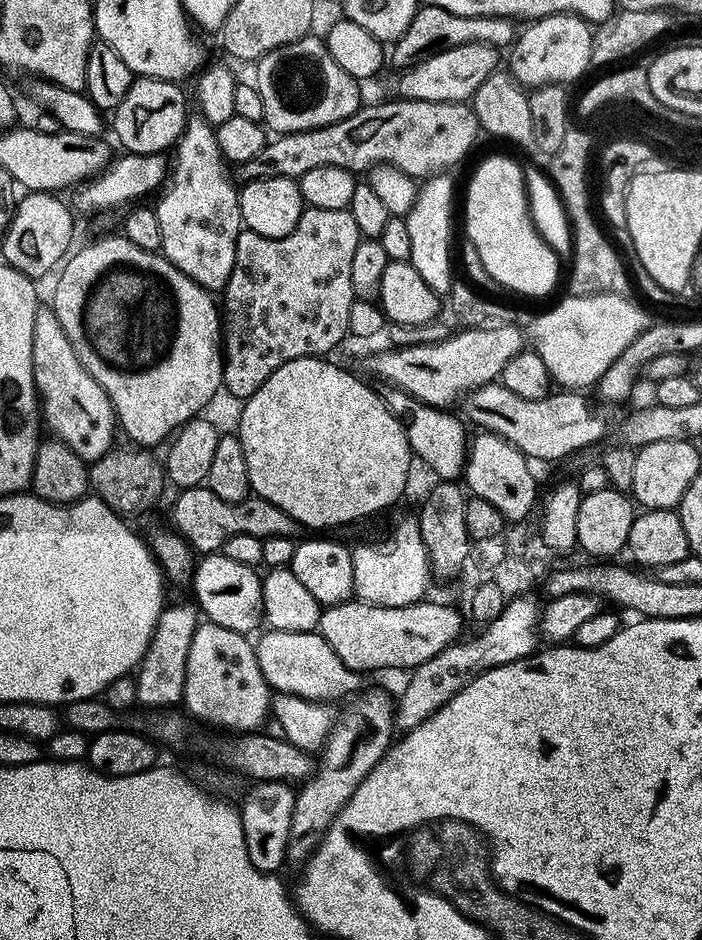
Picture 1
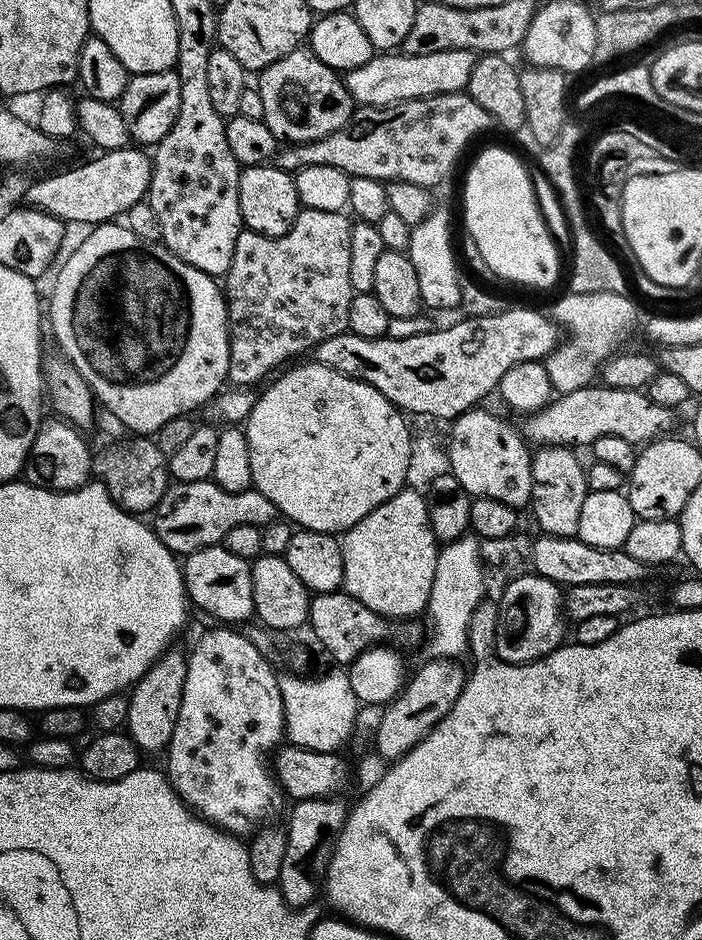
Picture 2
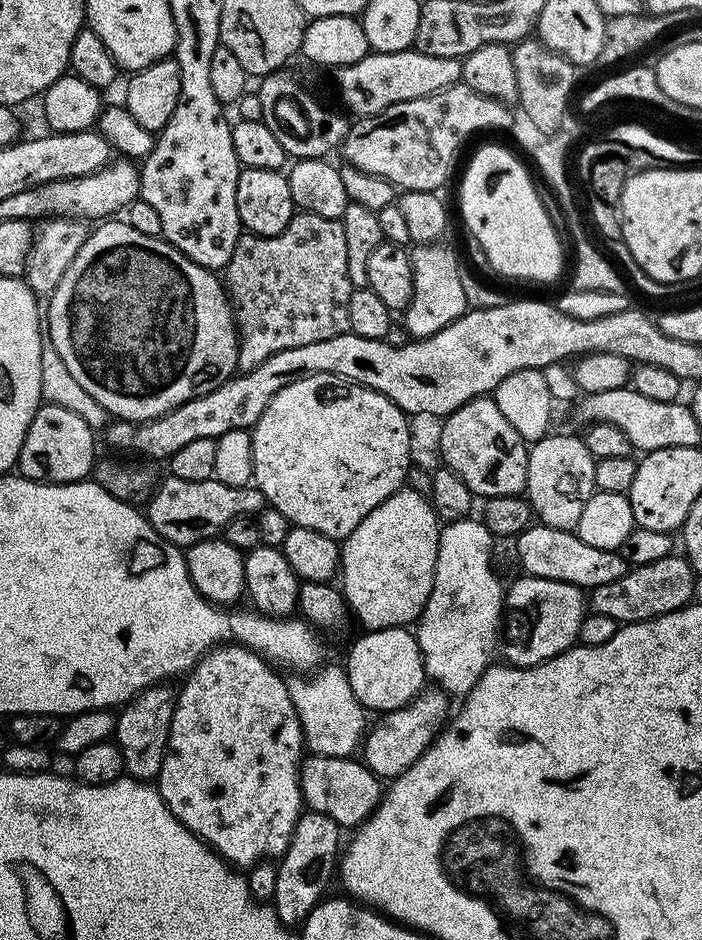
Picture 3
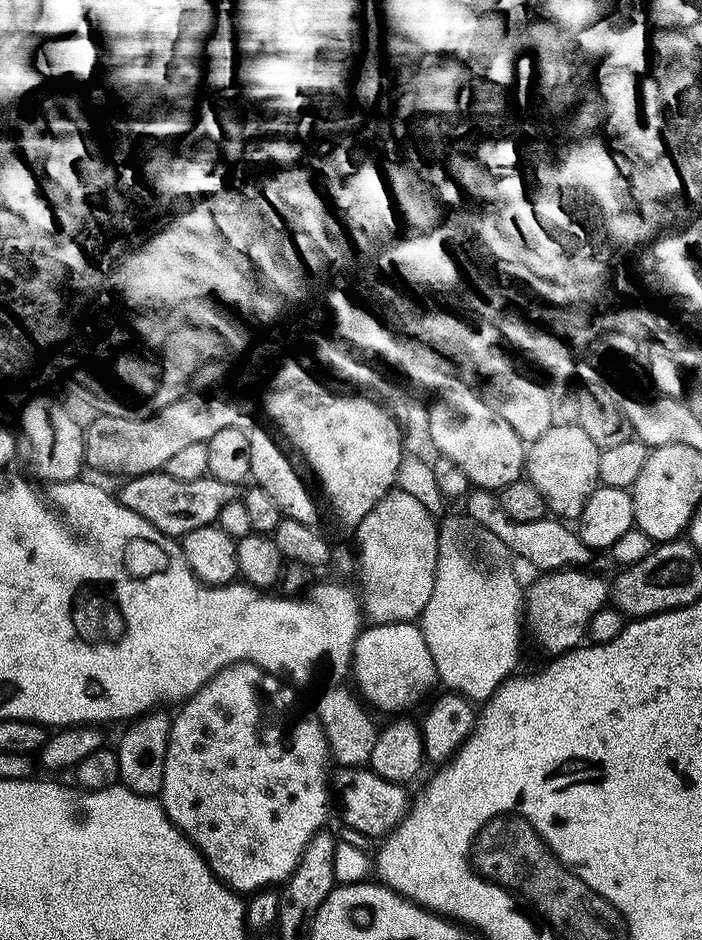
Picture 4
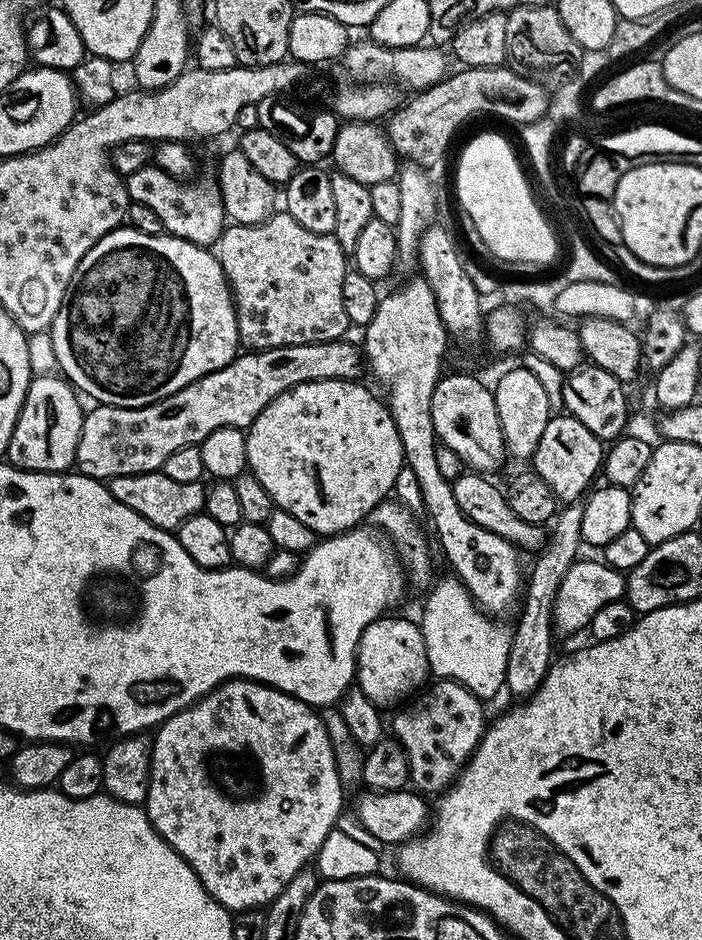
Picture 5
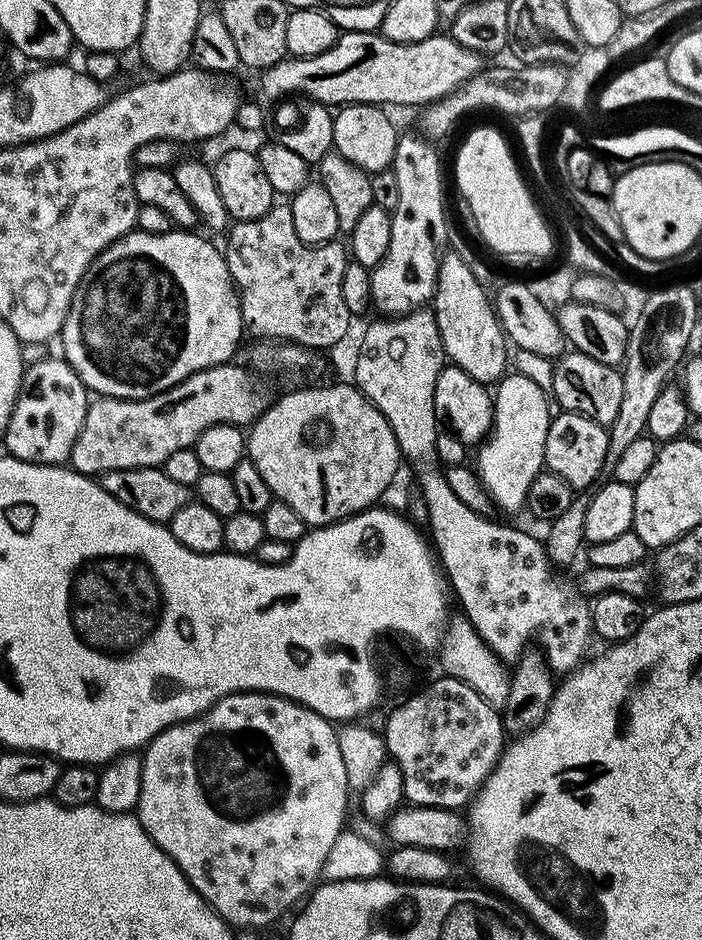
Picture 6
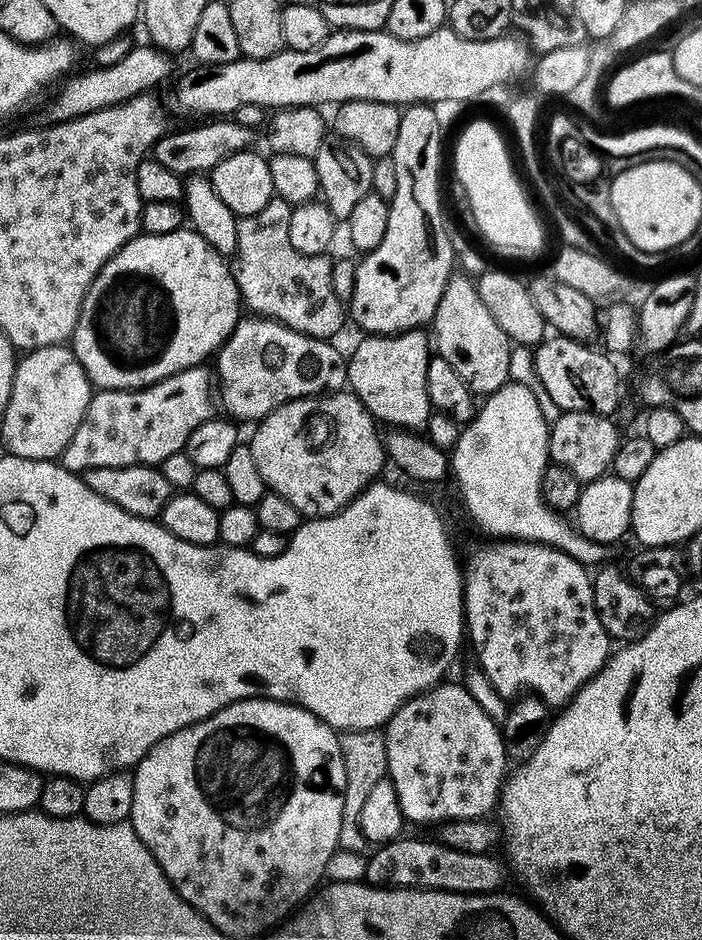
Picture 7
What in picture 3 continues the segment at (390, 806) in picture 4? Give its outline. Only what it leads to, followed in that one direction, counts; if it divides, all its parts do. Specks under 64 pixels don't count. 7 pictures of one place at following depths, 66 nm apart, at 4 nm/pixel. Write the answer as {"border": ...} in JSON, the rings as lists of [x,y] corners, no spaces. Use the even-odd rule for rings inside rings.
{"border":[[[312,754],[301,763],[300,789],[305,805],[311,811],[334,818],[341,829],[355,830],[365,820],[369,820],[373,810],[380,805],[382,781],[370,771],[367,764],[352,756],[330,757]]]}

